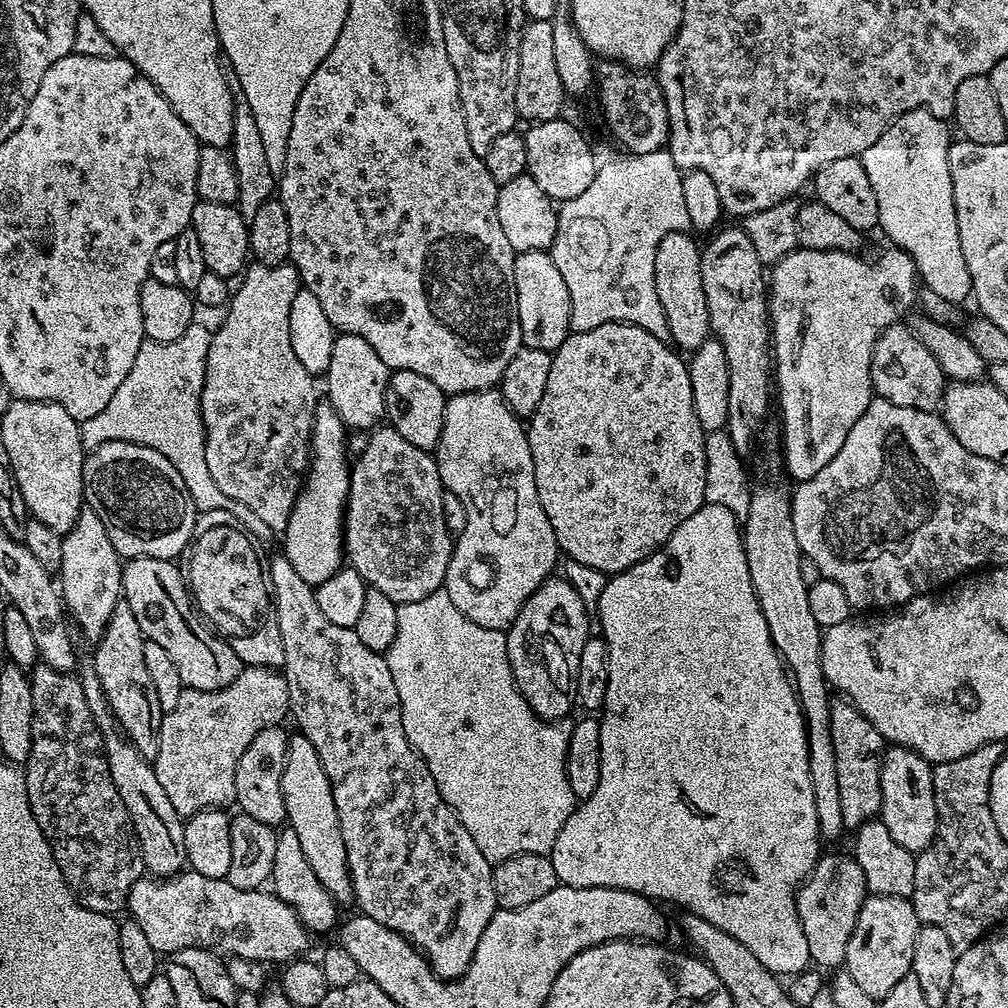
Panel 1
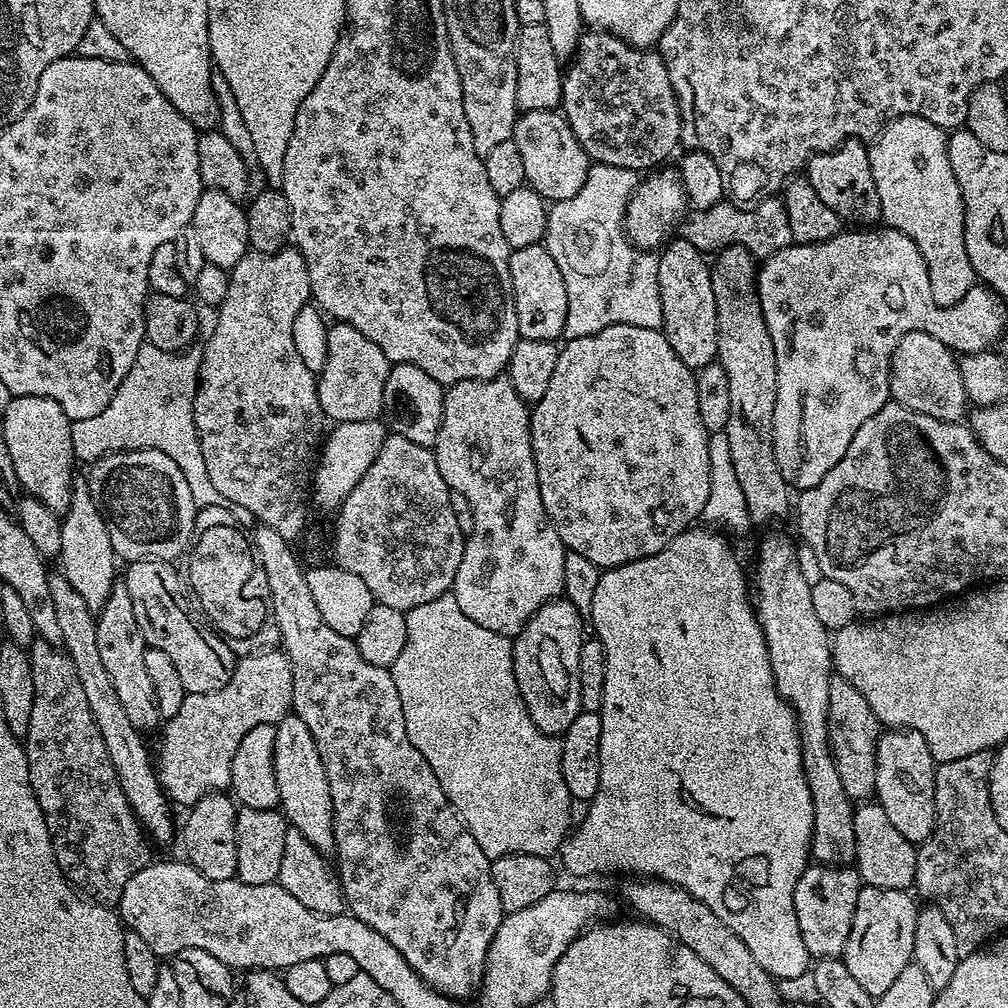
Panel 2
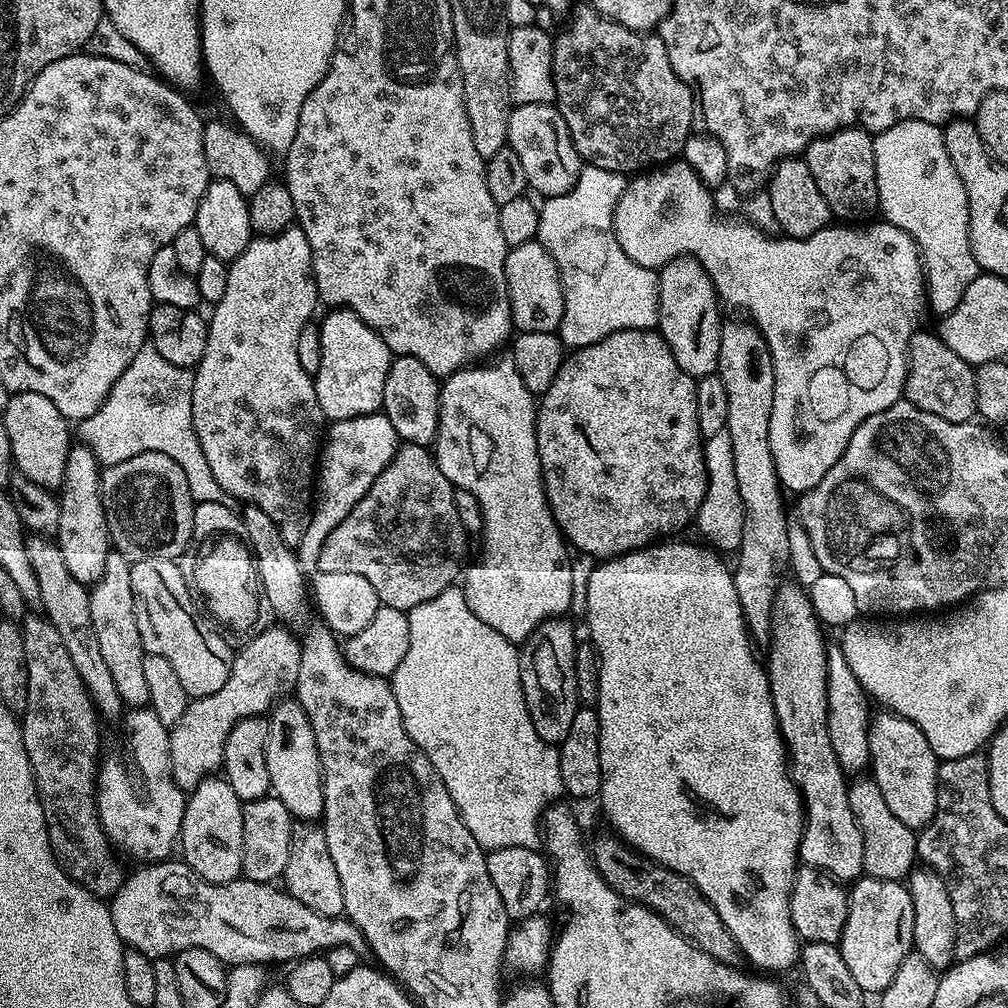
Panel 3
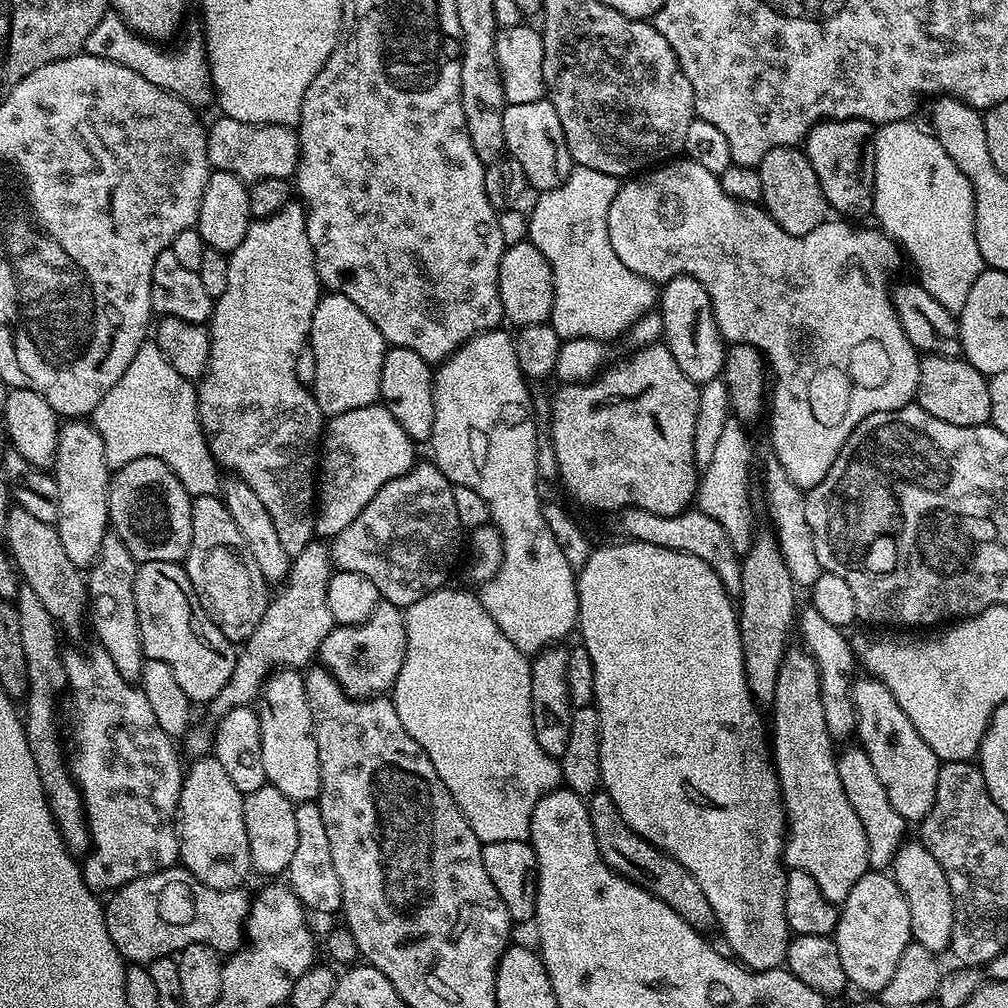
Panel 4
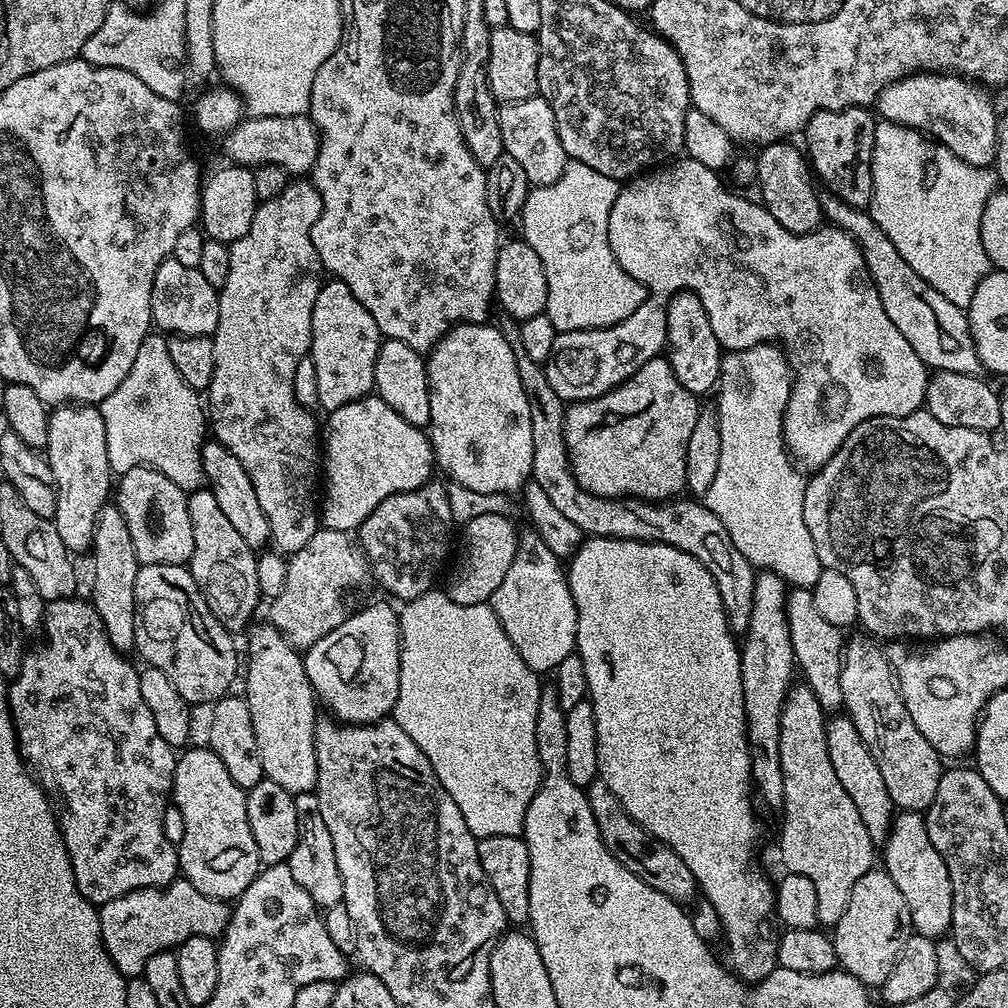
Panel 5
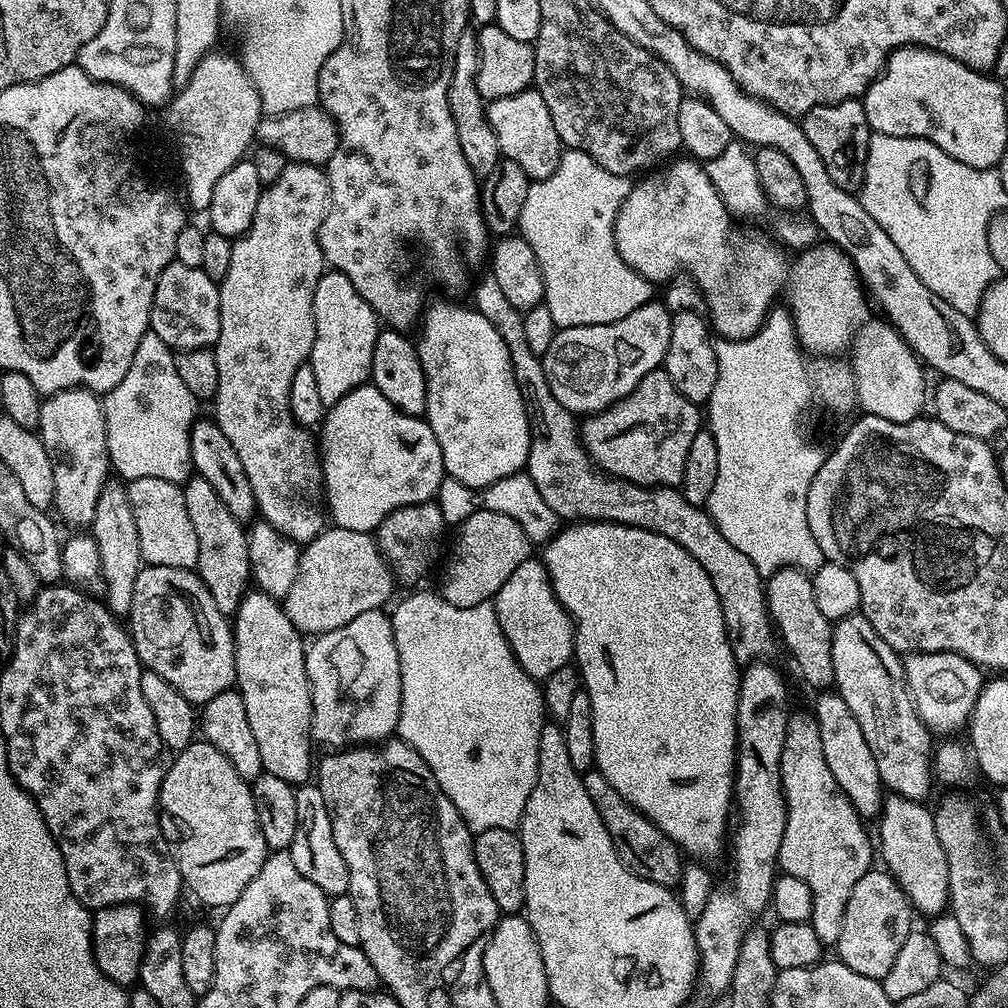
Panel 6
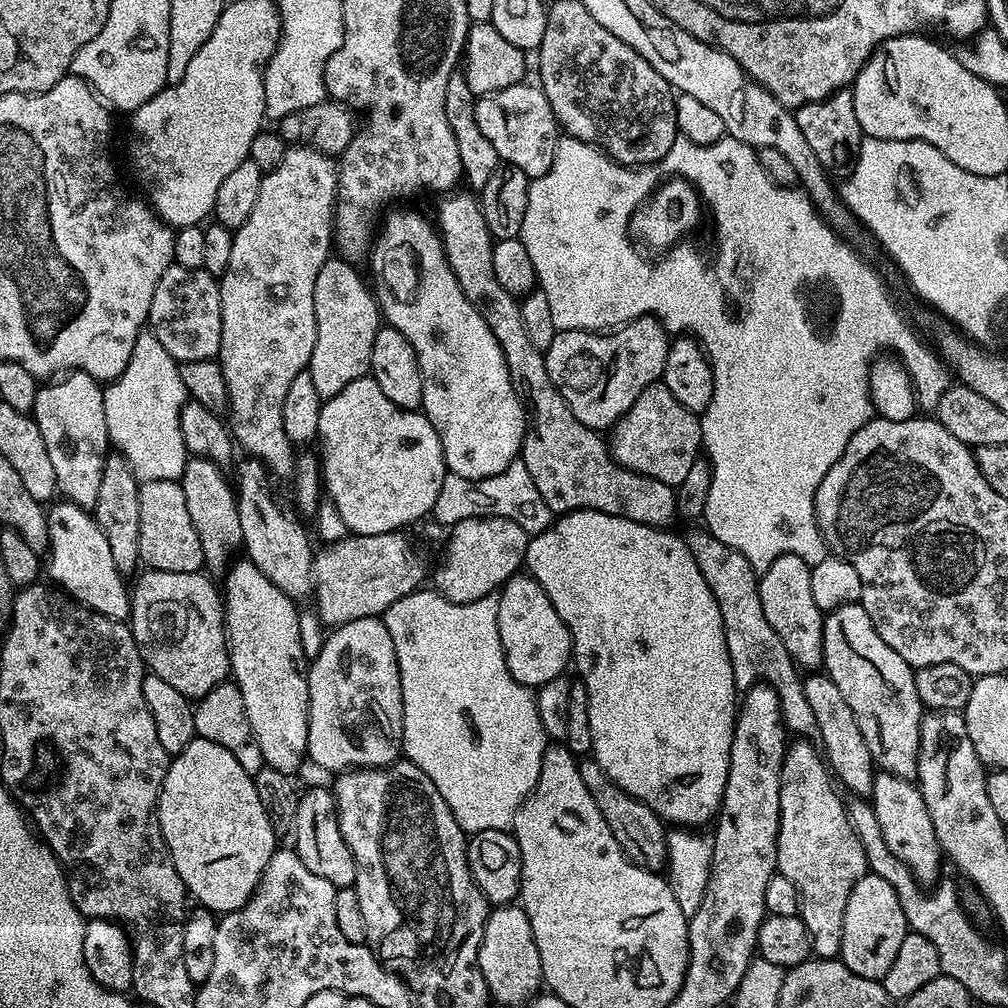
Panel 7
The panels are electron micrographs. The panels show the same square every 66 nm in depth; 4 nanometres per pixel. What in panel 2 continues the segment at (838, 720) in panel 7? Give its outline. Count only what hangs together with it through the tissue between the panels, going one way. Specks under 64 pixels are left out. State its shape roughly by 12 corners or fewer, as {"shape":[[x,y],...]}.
{"shape":[[879,802],[854,811],[854,867],[869,888],[909,891],[917,845]]}

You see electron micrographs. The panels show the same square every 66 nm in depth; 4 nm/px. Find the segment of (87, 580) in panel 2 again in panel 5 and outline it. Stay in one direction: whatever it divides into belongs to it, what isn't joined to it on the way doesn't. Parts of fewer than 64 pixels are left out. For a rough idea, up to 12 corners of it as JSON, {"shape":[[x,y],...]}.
{"shape":[[99,407],[48,413],[54,523],[87,553],[114,473]]}

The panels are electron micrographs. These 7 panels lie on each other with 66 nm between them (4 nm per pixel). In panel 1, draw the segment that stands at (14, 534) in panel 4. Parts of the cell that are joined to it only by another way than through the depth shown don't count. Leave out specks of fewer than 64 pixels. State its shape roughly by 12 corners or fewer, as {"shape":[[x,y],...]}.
{"shape":[[91,659],[79,661],[86,706],[110,778],[130,814],[145,873],[179,876],[185,821],[155,767],[129,744]]}

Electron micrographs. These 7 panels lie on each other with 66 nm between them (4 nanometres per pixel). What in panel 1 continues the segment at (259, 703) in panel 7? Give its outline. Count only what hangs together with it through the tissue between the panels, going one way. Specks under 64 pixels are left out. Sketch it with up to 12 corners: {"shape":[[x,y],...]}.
{"shape":[[288,737],[287,827],[337,905],[354,897],[318,750]]}

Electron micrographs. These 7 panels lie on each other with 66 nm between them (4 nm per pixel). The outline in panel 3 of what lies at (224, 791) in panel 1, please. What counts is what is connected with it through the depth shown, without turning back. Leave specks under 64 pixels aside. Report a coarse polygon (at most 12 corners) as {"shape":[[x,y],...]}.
{"shape":[[273,626],[170,729],[172,780],[221,771],[239,720],[295,689],[300,640]]}

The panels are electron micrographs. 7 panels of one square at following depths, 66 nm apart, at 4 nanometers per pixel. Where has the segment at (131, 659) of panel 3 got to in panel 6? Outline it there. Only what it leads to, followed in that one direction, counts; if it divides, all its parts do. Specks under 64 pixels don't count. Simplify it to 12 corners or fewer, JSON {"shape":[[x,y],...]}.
{"shape":[[109,479],[90,535],[103,599],[124,618],[142,567],[127,487]]}

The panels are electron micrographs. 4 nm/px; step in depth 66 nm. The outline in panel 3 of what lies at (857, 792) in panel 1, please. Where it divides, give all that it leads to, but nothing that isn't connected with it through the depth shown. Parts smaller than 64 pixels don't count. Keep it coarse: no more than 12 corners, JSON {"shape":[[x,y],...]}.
{"shape":[[838,646],[826,658],[830,746],[845,774],[870,764],[870,697]]}

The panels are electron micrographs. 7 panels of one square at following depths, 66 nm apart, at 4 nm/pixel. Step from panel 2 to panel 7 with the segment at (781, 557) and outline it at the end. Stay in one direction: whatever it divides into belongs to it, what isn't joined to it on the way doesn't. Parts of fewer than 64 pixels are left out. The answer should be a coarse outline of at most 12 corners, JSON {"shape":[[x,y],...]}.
{"shape":[[784,749],[776,870],[836,958],[869,866],[821,749]]}

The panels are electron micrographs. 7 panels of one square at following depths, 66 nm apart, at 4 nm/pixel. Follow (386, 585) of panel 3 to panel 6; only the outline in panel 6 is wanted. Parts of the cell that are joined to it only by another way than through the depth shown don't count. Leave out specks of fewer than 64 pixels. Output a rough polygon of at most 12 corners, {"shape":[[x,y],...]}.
{"shape":[[432,500],[399,508],[376,529],[401,583],[414,584],[442,550]]}

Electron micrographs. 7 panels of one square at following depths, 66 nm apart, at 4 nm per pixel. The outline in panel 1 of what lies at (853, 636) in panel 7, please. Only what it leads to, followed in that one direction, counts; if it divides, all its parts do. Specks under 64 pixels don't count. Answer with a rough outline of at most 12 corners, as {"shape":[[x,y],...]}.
{"shape":[[892,746],[882,766],[890,838],[914,854],[936,836],[933,765]]}

